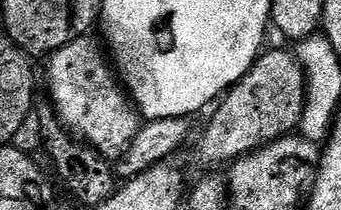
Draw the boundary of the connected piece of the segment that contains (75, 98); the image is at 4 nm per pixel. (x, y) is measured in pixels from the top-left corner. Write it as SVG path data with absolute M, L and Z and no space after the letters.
M93 37L76 39L67 45L63 45L63 49L59 49L48 56L49 87L53 90L51 103L61 122L70 132L76 134L78 138L81 138L90 146L97 148L105 158L117 159L130 146L134 137L140 131L141 117L119 82L102 44L98 43L93 40Z

